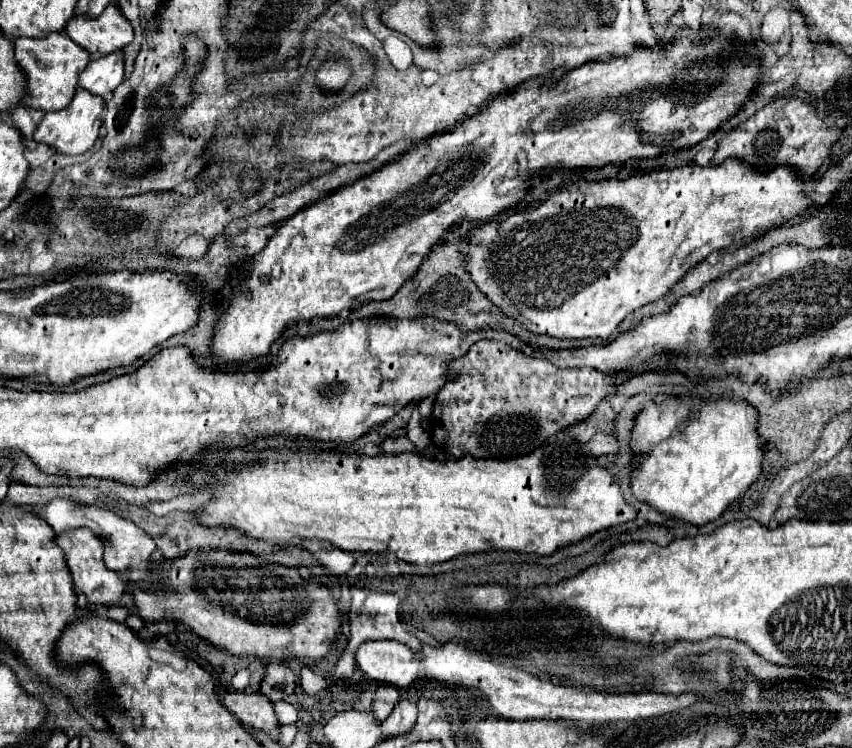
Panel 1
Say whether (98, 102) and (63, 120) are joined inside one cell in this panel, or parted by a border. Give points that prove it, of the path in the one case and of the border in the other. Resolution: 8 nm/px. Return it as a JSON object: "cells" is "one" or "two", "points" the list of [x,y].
{"cells":"one","points":[[84,115],[71,126]]}

